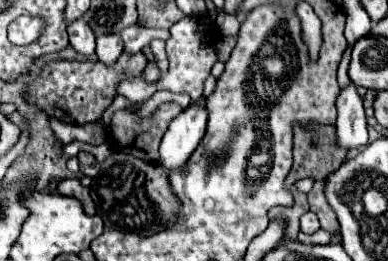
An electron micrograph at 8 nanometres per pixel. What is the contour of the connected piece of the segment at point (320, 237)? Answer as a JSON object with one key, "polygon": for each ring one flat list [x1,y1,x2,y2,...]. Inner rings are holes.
{"polygon":[[319,230,313,236,307,236,307,234,299,232,297,240,303,242,303,244,329,244,331,242,331,234,327,234,327,230]]}

